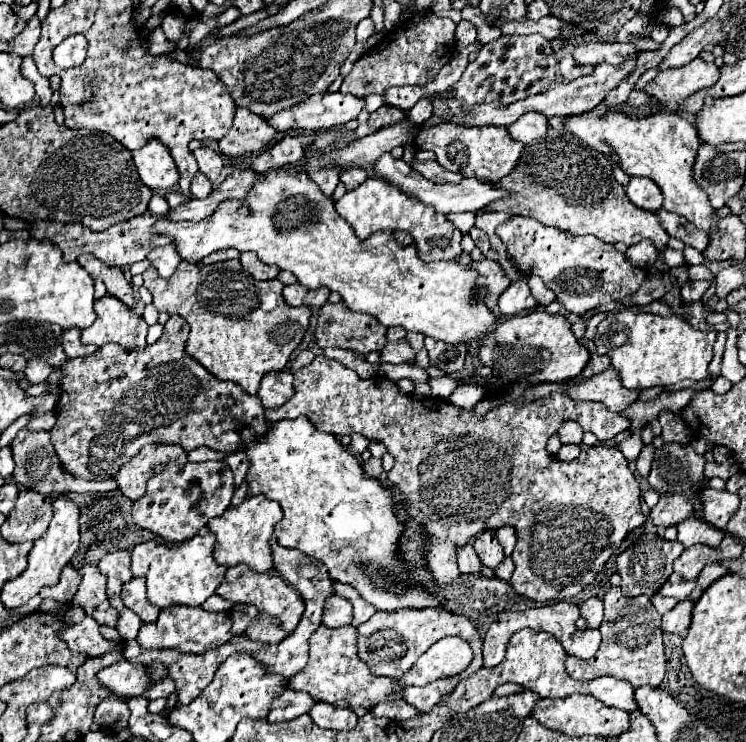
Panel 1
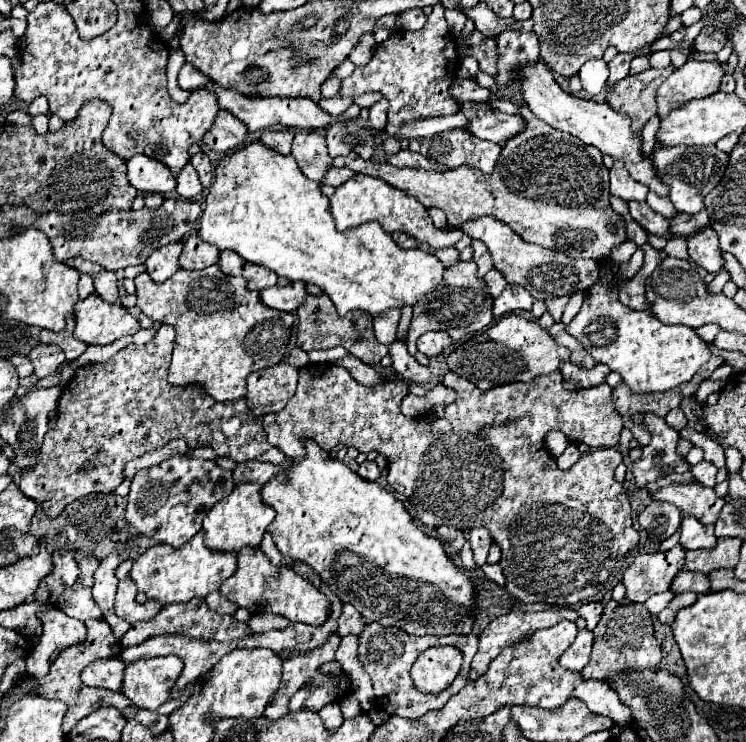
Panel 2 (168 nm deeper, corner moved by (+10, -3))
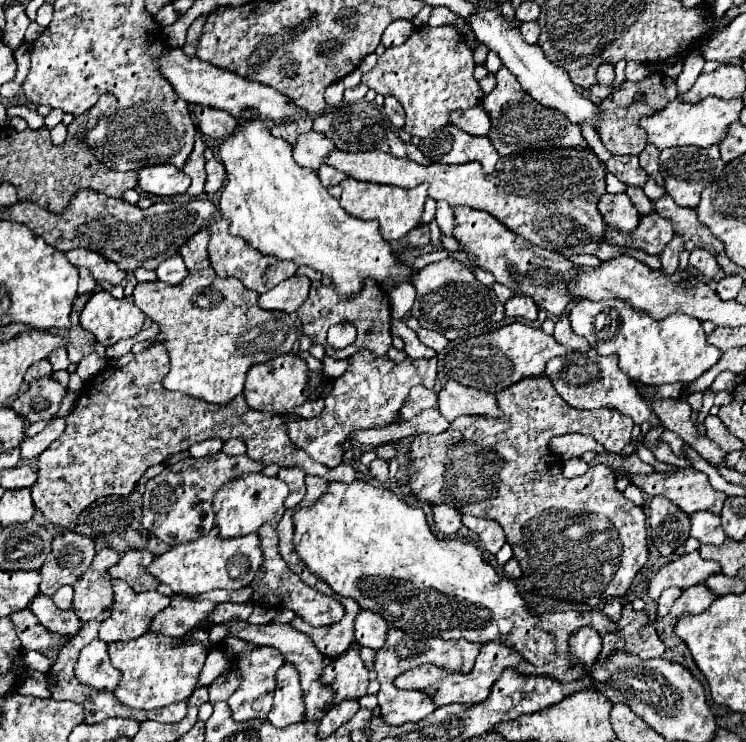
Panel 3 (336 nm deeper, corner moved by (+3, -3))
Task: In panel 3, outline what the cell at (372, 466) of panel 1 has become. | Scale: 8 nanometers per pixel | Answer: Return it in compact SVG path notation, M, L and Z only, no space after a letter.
M373 459L371 465L369 465L369 471L371 471L371 477L377 479L377 481L387 481L387 475L389 475L389 463L385 459Z

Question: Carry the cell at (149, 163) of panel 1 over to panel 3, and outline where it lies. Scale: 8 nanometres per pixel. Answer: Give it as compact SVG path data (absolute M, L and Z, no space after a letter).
M155 165L139 171L139 187L151 195L181 195L187 193L189 185L191 179L185 173L181 173L181 169L177 169L175 165Z

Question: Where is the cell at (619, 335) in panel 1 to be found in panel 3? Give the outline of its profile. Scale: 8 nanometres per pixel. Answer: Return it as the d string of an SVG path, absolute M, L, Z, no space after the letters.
M621 299L607 301L579 301L569 313L573 331L589 341L599 355L619 357L619 367L631 379L639 379L647 385L663 385L675 381L695 381L709 367L713 367L721 351L707 343L707 335L701 323L687 315L671 315L661 321L651 319L645 311L629 307Z

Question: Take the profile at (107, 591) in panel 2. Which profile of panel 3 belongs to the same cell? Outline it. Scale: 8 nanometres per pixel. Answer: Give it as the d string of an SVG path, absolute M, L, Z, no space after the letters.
M125 581L111 583L115 593L113 613L107 621L101 623L99 629L99 639L105 643L141 637L145 631L149 631L155 613L163 611L169 605L169 595L157 591L135 593Z

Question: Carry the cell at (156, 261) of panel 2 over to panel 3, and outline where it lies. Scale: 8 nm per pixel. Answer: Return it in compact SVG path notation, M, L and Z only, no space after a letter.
M173 255L167 261L163 261L155 269L155 273L157 273L159 281L163 281L167 285L179 285L189 275L189 271L187 271L187 267L185 267L185 263L183 263L183 259L179 255Z

